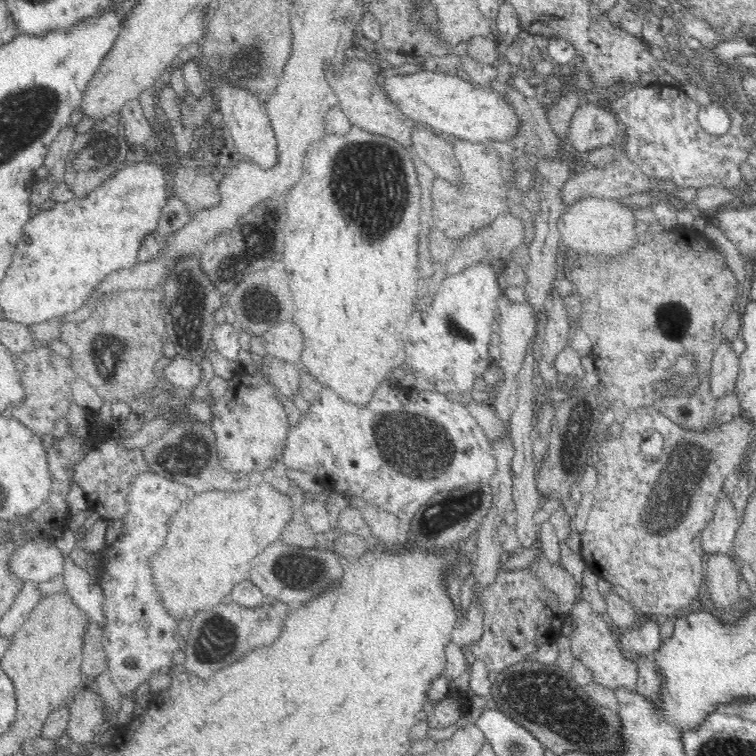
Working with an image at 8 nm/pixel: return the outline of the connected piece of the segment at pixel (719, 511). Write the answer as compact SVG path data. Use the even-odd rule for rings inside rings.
M730 497L724 498L714 506L713 519L705 526L701 533L703 552L710 554L731 553L732 540L738 528L738 516Z

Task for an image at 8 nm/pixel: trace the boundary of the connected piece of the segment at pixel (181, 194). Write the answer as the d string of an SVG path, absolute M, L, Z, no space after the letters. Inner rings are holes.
M180 165L175 171L174 184L172 193L193 210L210 208L209 206L218 205L221 201L218 183L206 170Z

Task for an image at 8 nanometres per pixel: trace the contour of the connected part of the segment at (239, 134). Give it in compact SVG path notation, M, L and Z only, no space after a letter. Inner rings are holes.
M218 80L216 93L220 98L217 107L218 120L223 129L229 131L233 138L234 145L238 149L238 157L252 160L264 169L274 168L278 164L278 141L271 120L257 98L258 92L242 90L242 88L236 88L232 84L226 84L226 80Z

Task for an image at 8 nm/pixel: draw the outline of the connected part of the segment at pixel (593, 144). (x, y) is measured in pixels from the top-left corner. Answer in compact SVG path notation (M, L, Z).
M596 102L580 104L569 124L572 147L581 154L617 145L621 134L616 115Z

